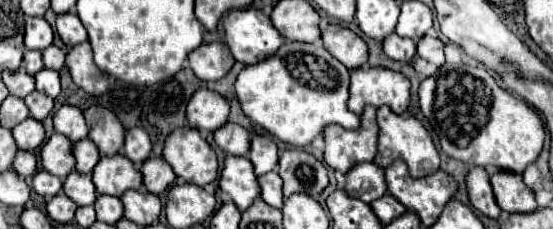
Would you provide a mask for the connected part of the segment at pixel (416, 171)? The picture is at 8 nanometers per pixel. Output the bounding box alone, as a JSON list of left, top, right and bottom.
[374,107,440,177]

